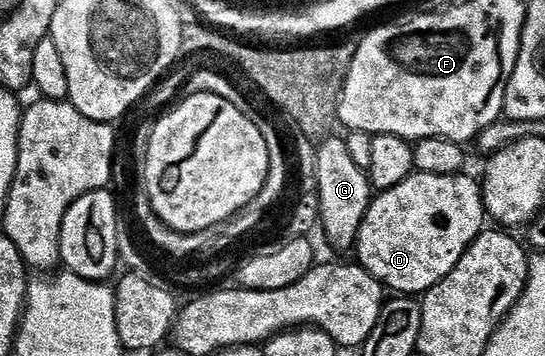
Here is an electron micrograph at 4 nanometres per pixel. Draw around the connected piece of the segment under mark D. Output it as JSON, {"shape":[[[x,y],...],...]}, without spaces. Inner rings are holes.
{"shape":[[[414,172],[403,183],[390,189],[382,189],[369,202],[369,210],[357,232],[356,260],[386,290],[397,295],[424,295],[437,286],[463,259],[463,255],[473,246],[473,241],[487,225],[483,189],[466,175],[444,177]]]}

